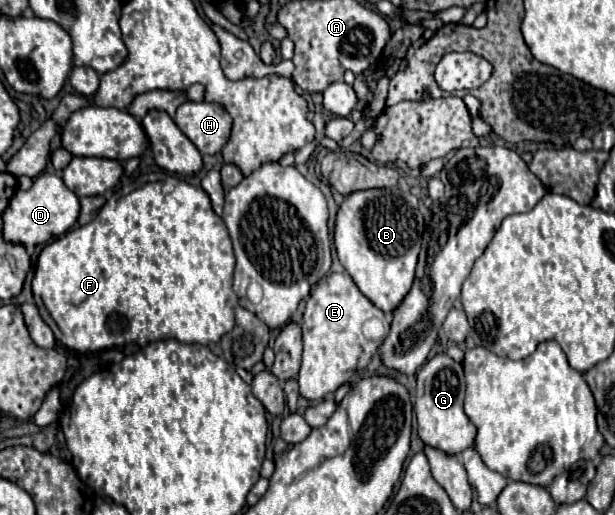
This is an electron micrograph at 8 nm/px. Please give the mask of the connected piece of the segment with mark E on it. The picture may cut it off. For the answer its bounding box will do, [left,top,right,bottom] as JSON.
[298,272,388,402]

